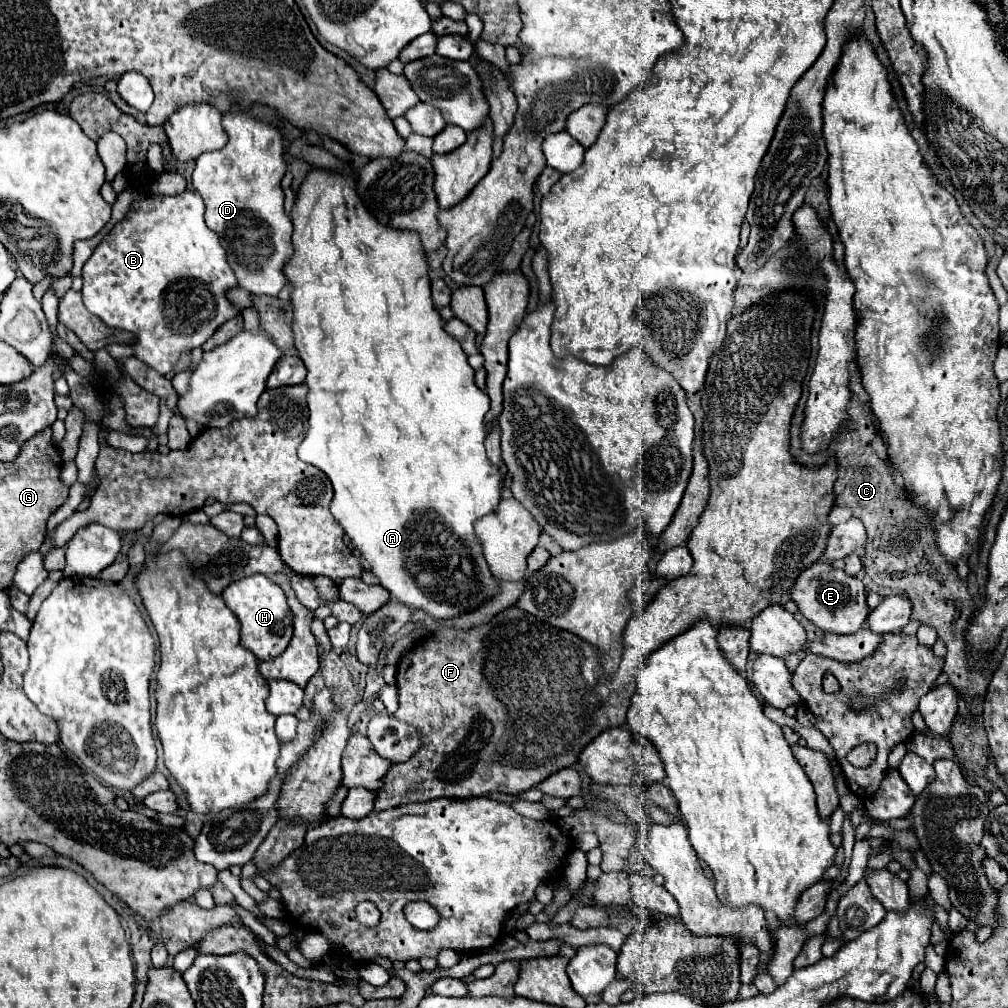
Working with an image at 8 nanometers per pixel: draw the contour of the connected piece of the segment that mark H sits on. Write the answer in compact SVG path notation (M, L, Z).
M254 574L230 584L222 592L222 600L240 620L240 642L258 660L270 660L286 650L292 638L292 610L288 606L284 590L268 576Z

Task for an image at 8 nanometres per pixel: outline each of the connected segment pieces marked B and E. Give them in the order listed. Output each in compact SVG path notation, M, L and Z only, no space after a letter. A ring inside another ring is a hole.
M186 190L180 196L150 196L150 198L142 200L142 202L138 202L136 206L132 206L128 216L112 228L112 232L100 242L100 246L88 258L86 266L82 268L82 280L84 280L84 286L82 286L82 302L84 302L84 306L92 314L96 314L106 326L116 328L116 330L126 330L126 332L134 334L134 342L128 344L134 350L134 356L138 360L142 360L144 364L148 364L150 368L154 368L162 376L166 376L166 374L170 374L174 370L174 366L178 364L178 360L180 360L180 356L184 352L190 352L192 348L202 346L216 332L216 328L220 328L224 322L228 322L228 320L232 320L232 318L236 318L240 314L240 308L234 306L228 300L228 290L238 288L238 280L236 280L236 276L234 276L234 272L232 272L232 268L230 268L230 264L226 260L226 250L220 246L218 234L214 230L208 230L208 226L204 222L204 200L194 190Z
M820 560L816 566L810 566L810 570L804 570L798 576L792 590L792 600L798 604L798 610L826 634L856 634L870 614L864 584L858 578L846 576L844 570L836 570L832 564Z

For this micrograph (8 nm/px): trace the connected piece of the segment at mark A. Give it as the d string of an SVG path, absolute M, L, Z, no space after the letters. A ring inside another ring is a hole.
M312 170L306 176L292 208L292 224L294 254L286 264L284 274L286 280L294 286L290 298L294 302L294 344L308 368L306 384L310 388L310 428L298 446L298 458L320 468L328 476L334 486L330 512L350 536L352 544L366 558L370 570L380 580L380 586L384 586L398 602L406 604L410 610L422 610L432 618L456 618L466 612L474 612L486 600L500 594L500 580L488 570L488 562L482 554L482 544L474 534L474 522L498 506L502 474L498 468L494 468L484 450L484 416L488 412L490 398L476 388L474 370L468 366L466 354L462 352L458 340L450 338L442 330L444 320L438 316L434 304L430 302L430 280L422 246L418 246L418 238L414 238L414 234L402 234L400 230L386 230L386 226L378 226L378 222L366 214L366 208L362 206L358 194L354 194L354 176L330 170Z

